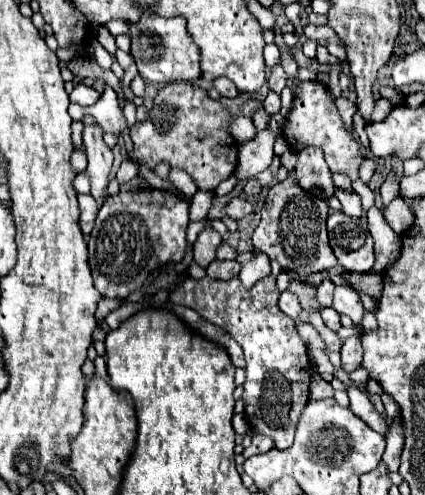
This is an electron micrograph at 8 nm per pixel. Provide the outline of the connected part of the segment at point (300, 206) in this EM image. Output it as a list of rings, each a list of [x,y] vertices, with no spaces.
[[[291,174],[277,186],[269,188],[265,206],[261,210],[261,222],[253,234],[253,246],[265,252],[271,260],[277,260],[281,268],[293,270],[299,276],[331,270],[333,266],[337,266],[337,258],[327,238],[327,226],[325,226],[327,210],[329,210],[327,202],[303,192],[295,184],[295,176]]]

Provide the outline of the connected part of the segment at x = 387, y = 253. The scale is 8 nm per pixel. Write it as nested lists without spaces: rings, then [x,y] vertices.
[[[379,208],[367,210],[367,220],[369,220],[369,232],[375,240],[375,264],[367,274],[383,274],[393,262],[399,258],[401,252],[401,236],[395,234],[389,224],[385,222],[383,214]]]

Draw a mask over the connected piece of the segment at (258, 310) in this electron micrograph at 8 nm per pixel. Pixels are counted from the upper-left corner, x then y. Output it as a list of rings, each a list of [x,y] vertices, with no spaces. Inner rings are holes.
[[[209,276],[201,280],[187,278],[181,288],[171,292],[169,302],[177,306],[193,308],[205,320],[227,330],[243,348],[247,360],[247,382],[243,392],[245,414],[257,434],[275,440],[275,446],[285,450],[293,444],[293,434],[301,410],[309,402],[311,362],[305,342],[295,330],[295,322],[279,308],[279,290],[275,276],[261,278],[253,288],[245,288],[239,278],[213,280]]]

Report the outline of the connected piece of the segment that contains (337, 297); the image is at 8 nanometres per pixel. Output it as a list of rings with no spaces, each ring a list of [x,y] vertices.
[[[337,286],[333,292],[333,308],[339,314],[347,314],[353,324],[361,324],[361,318],[365,314],[365,308],[359,300],[359,294],[353,288],[347,286]]]

